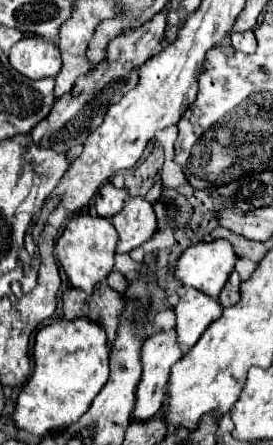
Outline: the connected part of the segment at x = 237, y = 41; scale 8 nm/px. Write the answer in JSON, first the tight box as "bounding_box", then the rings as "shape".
{"bounding_box":[229,30,257,54],"shape":[[[247,30],[247,32],[235,32],[229,36],[231,40],[231,46],[239,52],[245,52],[245,54],[253,54],[255,48],[257,48],[257,40],[255,40],[255,34],[253,30]]]}

